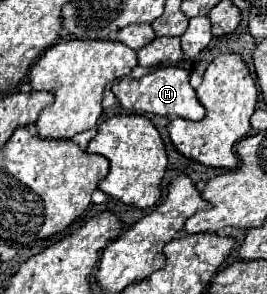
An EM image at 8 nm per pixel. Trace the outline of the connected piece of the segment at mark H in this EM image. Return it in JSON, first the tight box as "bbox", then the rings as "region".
{"bbox":[111,67,205,121],"region":[[[159,67],[141,79],[119,79],[113,83],[111,91],[115,93],[119,105],[131,113],[153,113],[169,119],[183,117],[189,121],[201,121],[205,117],[205,109],[197,101],[195,89],[189,85],[189,71],[181,67]]]}

